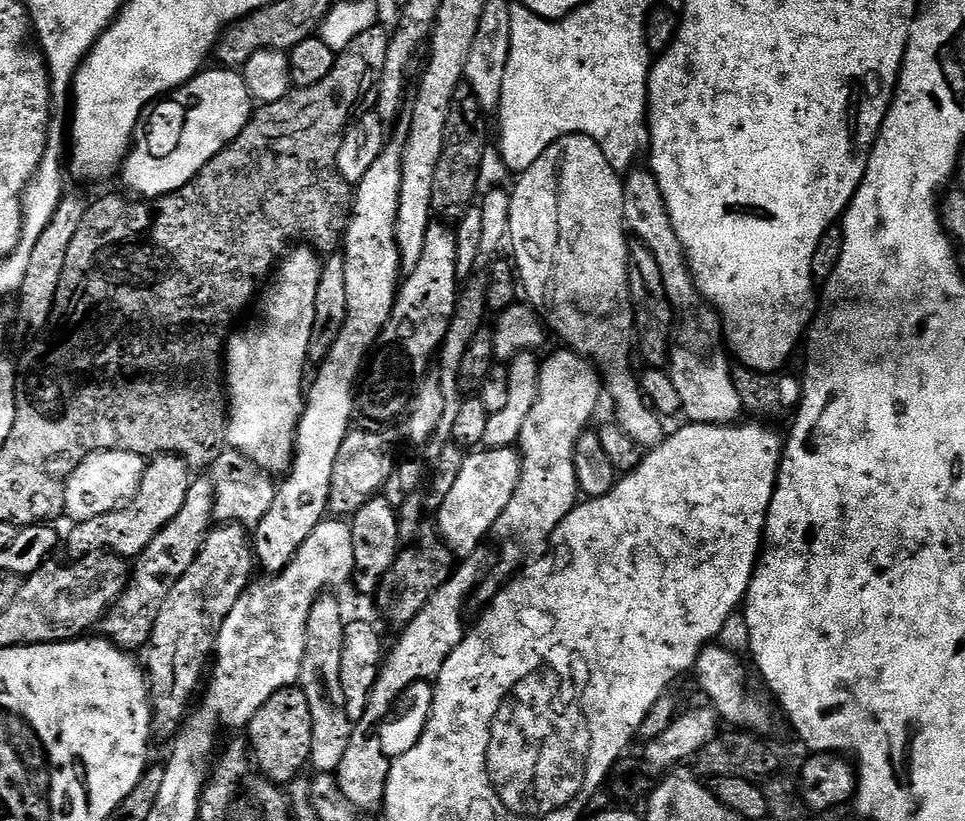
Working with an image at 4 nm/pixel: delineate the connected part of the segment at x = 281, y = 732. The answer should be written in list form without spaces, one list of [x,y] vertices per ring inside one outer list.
[[[293,686],[278,690],[278,694],[274,694],[274,698],[270,698],[270,702],[266,702],[266,706],[254,714],[246,729],[246,740],[260,775],[277,786],[288,786],[299,777],[296,775],[304,767],[309,767],[313,734],[310,702],[306,702],[306,694],[299,686]]]

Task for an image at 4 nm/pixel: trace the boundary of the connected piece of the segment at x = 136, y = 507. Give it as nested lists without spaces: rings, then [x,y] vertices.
[[[171,454],[155,457],[145,467],[144,477],[140,483],[140,489],[137,490],[133,500],[128,501],[123,508],[118,508],[106,515],[99,515],[98,518],[77,521],[71,525],[71,530],[64,538],[64,550],[71,555],[71,559],[83,559],[92,551],[107,550],[111,555],[123,556],[125,558],[135,558],[141,556],[146,550],[146,546],[150,546],[150,542],[154,542],[154,538],[163,530],[170,522],[170,518],[174,518],[174,514],[178,514],[178,510],[182,510],[182,502],[188,493],[190,483],[190,469],[188,464],[180,457]]]

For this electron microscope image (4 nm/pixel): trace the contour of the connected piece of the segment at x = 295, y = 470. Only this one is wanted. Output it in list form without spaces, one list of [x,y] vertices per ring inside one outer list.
[[[400,123],[395,125],[399,140],[389,139],[385,143],[374,166],[366,170],[366,178],[362,178],[354,188],[352,219],[348,221],[348,231],[342,241],[346,270],[346,322],[334,346],[323,357],[320,373],[313,378],[312,385],[311,380],[307,385],[304,415],[300,417],[300,426],[296,429],[292,467],[279,481],[274,506],[270,506],[266,518],[254,530],[254,556],[259,567],[261,564],[268,574],[282,571],[294,554],[298,554],[302,542],[306,542],[306,538],[310,538],[310,534],[314,534],[316,527],[329,515],[328,499],[330,482],[334,478],[334,462],[338,462],[338,450],[342,450],[342,442],[353,427],[352,412],[354,416],[358,381],[370,353],[385,335],[384,327],[389,327],[396,310],[396,293],[402,280],[396,223],[398,198],[402,190],[404,143],[408,139],[408,125]]]

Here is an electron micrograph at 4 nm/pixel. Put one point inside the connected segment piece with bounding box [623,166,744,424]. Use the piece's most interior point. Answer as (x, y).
(697, 364)

